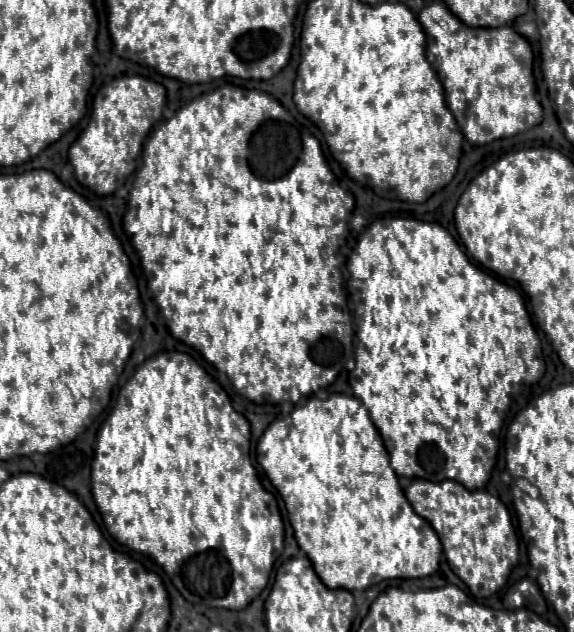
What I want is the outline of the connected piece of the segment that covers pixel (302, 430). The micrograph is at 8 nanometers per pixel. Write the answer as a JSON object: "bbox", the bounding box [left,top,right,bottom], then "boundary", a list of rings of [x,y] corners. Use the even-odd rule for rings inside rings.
{"bbox":[256,394,442,590],"boundary":[[[332,394],[326,400],[310,398],[288,414],[288,422],[280,418],[266,428],[258,440],[256,454],[258,464],[284,498],[298,546],[308,554],[316,574],[328,588],[364,590],[388,578],[424,578],[438,570],[442,556],[440,538],[400,492],[382,436],[372,420],[368,422],[368,410],[358,398],[346,394]]]}

